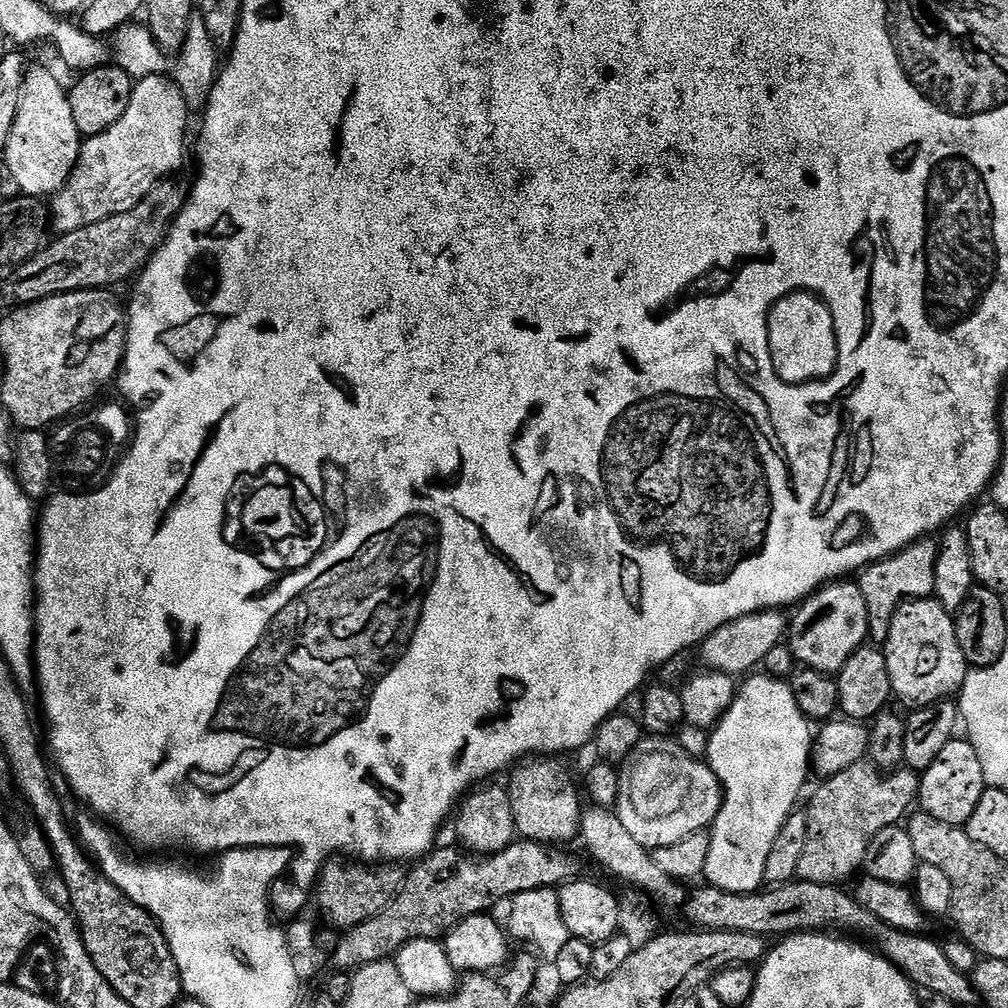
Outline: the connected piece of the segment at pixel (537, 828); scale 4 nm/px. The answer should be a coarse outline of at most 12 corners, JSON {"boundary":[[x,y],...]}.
{"boundary":[[532,758],[507,777],[523,839],[580,835],[582,792],[556,758]]}

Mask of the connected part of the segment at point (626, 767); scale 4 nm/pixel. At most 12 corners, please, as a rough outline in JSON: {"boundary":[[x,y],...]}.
{"boundary":[[672,738],[619,765],[616,817],[649,850],[716,821],[724,792]]}

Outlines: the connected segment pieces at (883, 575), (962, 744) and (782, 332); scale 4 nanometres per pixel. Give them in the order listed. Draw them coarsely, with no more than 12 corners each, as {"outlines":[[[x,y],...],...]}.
{"outlines":[[[928,538],[869,564],[858,583],[868,635],[883,642],[903,604],[933,595]],[[953,738],[920,776],[918,804],[964,826],[985,787],[982,762]],[[818,296],[768,314],[776,378],[803,393],[838,370],[834,318]]]}

